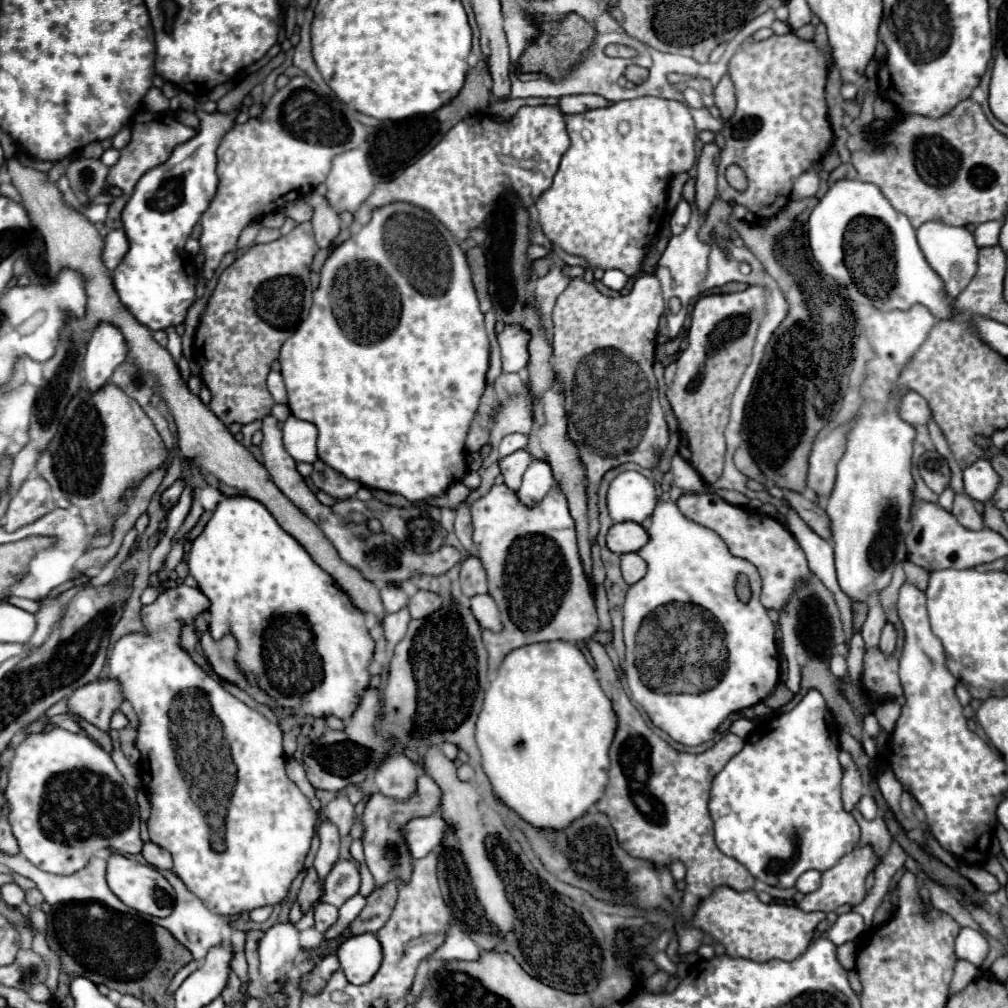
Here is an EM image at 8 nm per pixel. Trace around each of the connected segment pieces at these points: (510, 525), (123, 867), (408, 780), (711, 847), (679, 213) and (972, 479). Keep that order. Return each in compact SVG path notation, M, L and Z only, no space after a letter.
M556 483L548 495L536 505L524 505L516 491L506 485L492 485L492 489L472 503L472 523L474 523L474 543L478 547L478 557L488 575L488 593L498 605L502 629L498 633L482 629L482 641L488 649L490 671L498 669L502 659L518 647L540 643L540 641L586 641L598 631L598 615L592 597L592 585L582 569L576 543L576 525L568 511L568 499L562 487Z
M112 853L108 857L108 869L106 869L106 881L110 891L128 907L146 913L146 915L154 915L154 917L168 917L172 913L174 907L174 889L172 885L150 865L142 865L134 859L128 859L120 853Z
M404 755L390 757L380 765L380 769L374 775L374 783L378 791L394 801L408 801L416 795L416 779L420 771L412 765L410 759Z
M606 651L600 661L606 663L602 663L604 669L598 673L598 679L602 681L606 695L612 699L618 715L618 731L610 747L610 781L596 807L598 811L608 813L612 827L620 837L620 845L624 845L632 857L644 857L656 865L670 865L676 859L686 865L688 891L684 893L682 905L686 917L692 917L698 899L708 897L720 885L728 885L736 891L752 889L754 877L748 869L716 847L714 823L708 811L712 779L736 753L742 751L744 739L728 733L712 749L700 755L676 751L648 729L624 689L620 689L616 669Z
M680 199L680 203L678 203L676 211L674 211L672 219L670 219L670 227L672 227L672 233L674 233L674 235L678 235L678 233L682 233L682 231L684 231L686 223L690 221L690 215L692 215L690 203L688 203L686 199Z
M980 459L974 465L970 465L968 469L964 469L964 489L966 495L976 499L976 501L990 501L992 495L996 493L1000 485L1000 477L998 473L992 469L990 461Z

